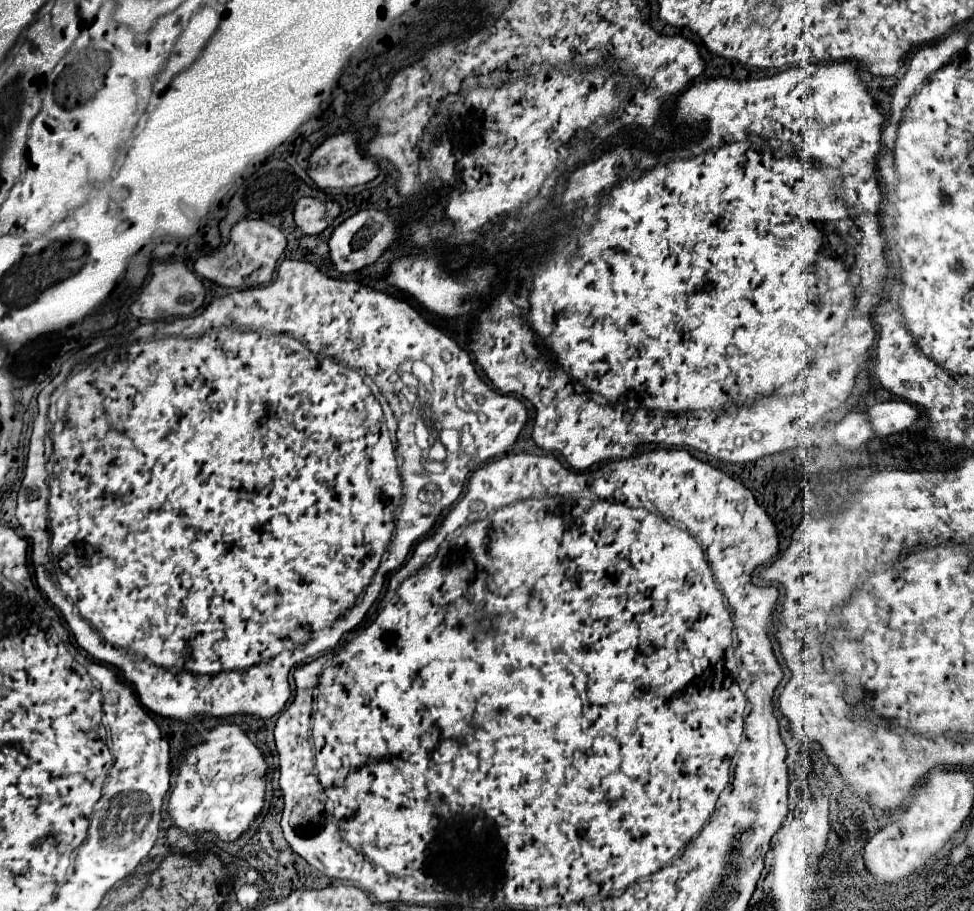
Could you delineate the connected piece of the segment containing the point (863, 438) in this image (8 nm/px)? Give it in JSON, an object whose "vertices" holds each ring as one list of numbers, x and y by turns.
{"vertices":[[853,411,853,413,845,415,843,421,835,429,837,443,845,449,857,449,859,445,867,443,875,435,877,433,875,433,873,425,869,423,867,413,863,413,863,411]]}

